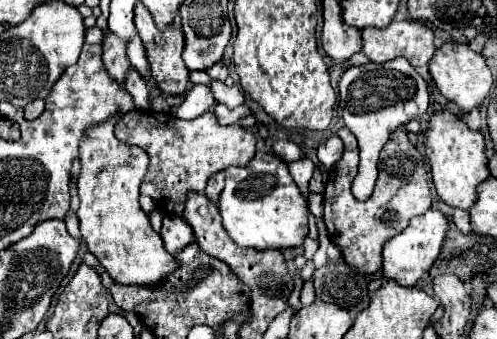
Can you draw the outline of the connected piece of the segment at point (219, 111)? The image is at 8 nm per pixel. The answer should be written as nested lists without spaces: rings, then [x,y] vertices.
[[[216,103],[214,115],[216,115],[216,119],[218,119],[220,125],[234,125],[234,123],[238,123],[238,119],[242,119],[244,115],[250,115],[250,109],[248,109],[246,105],[240,105],[240,107],[236,107],[236,109],[230,111],[226,105]]]

